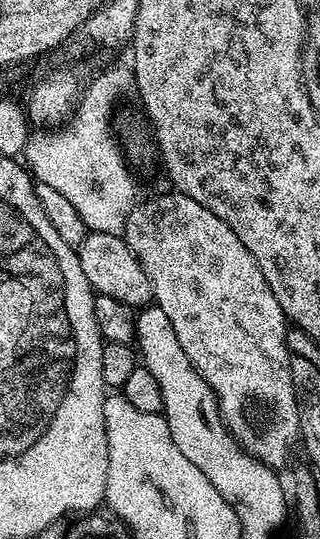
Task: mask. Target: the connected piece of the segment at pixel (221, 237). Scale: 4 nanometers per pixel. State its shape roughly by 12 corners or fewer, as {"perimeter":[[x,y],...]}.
{"perimeter":[[177,192],[124,237],[218,397],[279,468],[300,442],[288,319],[240,236]]}

